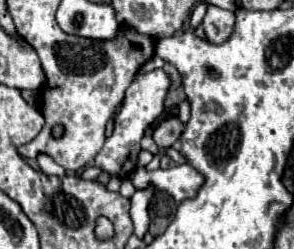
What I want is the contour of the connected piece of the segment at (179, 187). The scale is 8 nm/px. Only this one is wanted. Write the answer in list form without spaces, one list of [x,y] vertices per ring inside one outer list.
[[[189,163],[157,171],[145,171],[143,167],[137,167],[129,177],[137,189],[143,189],[147,187],[147,183],[153,183],[157,189],[163,189],[173,195],[177,203],[193,199],[203,185],[201,173],[197,173],[197,169],[193,169]]]

